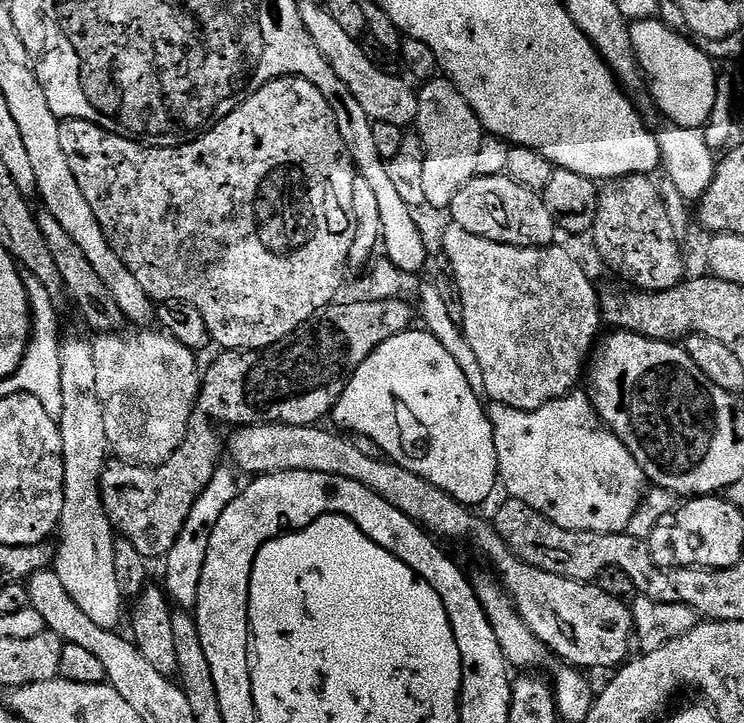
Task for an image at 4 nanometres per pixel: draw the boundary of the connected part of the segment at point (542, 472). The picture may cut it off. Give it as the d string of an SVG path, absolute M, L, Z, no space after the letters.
M569 394L559 400L551 400L533 412L519 412L505 404L487 405L488 418L492 422L492 437L496 443L496 457L500 463L499 479L502 488L513 500L529 504L547 520L553 520L566 530L614 534L628 532L636 507L644 496L646 481L644 472L634 462L634 454L616 437L601 420L587 395Z

